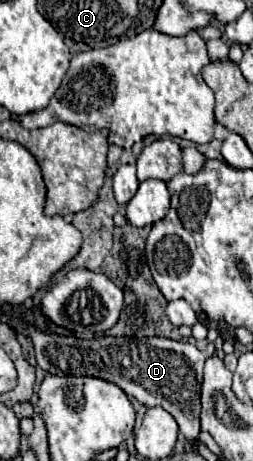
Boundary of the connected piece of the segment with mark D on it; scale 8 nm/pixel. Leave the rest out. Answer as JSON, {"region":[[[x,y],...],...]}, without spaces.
{"region":[[[26,329],[32,337],[36,361],[50,375],[90,375],[118,385],[130,399],[138,399],[146,407],[164,407],[178,423],[180,433],[194,443],[200,431],[200,383],[206,353],[194,343],[174,341],[164,337],[126,339],[126,337],[102,337],[102,339],[76,339],[40,333]]]}

